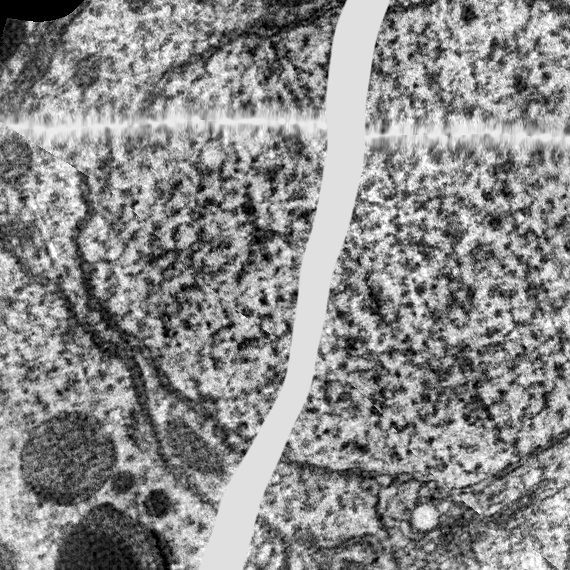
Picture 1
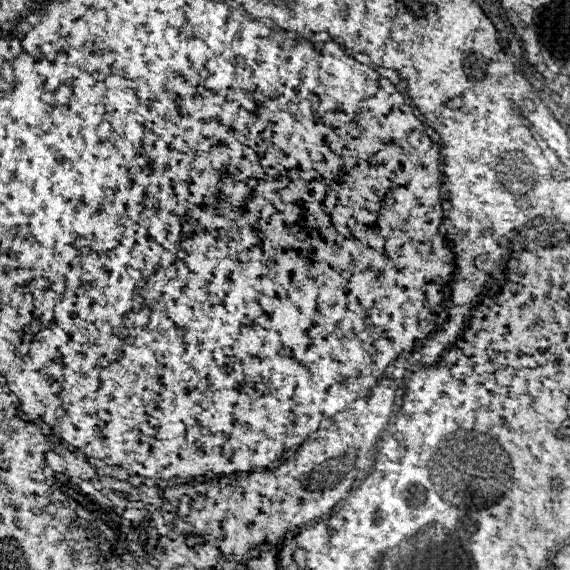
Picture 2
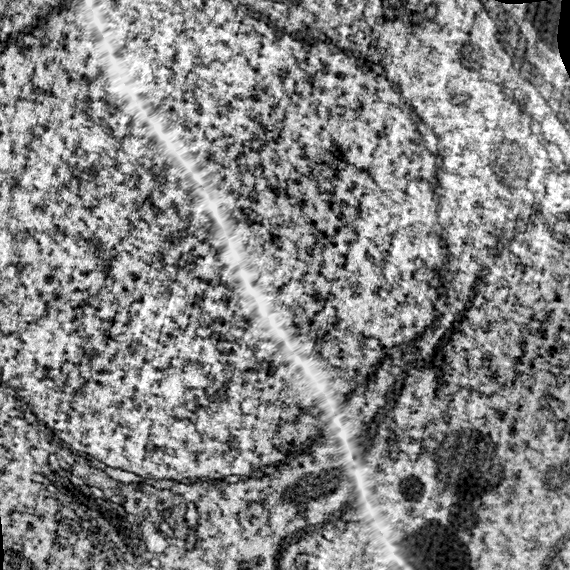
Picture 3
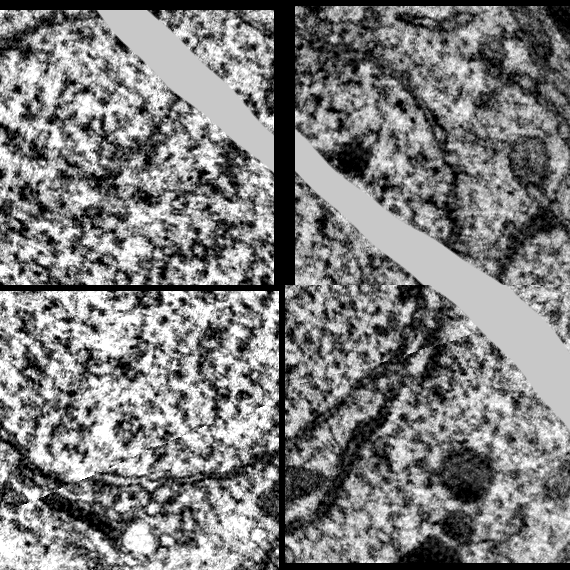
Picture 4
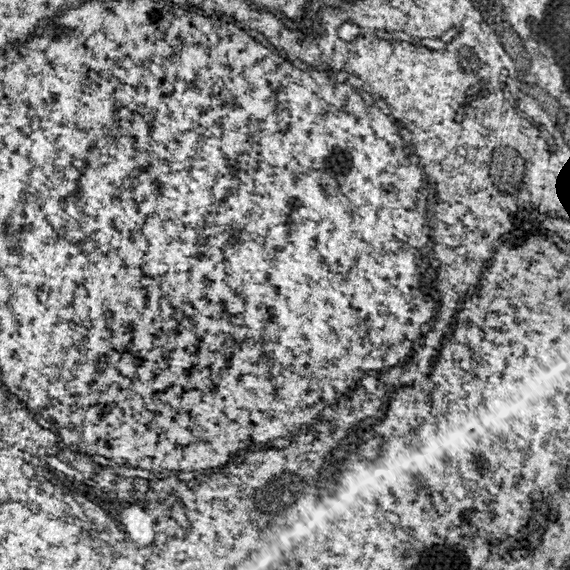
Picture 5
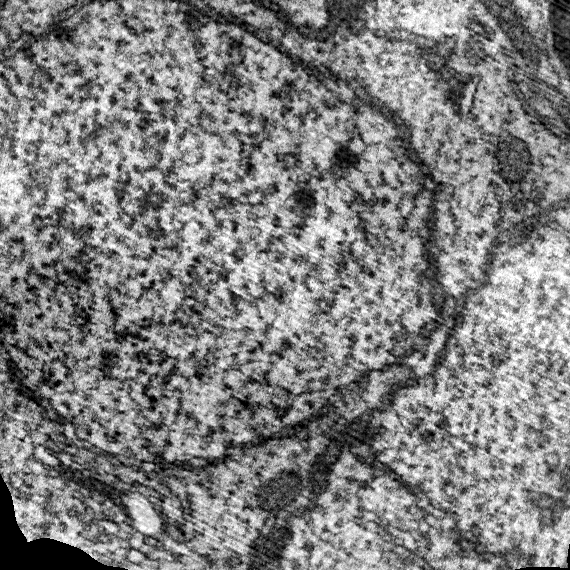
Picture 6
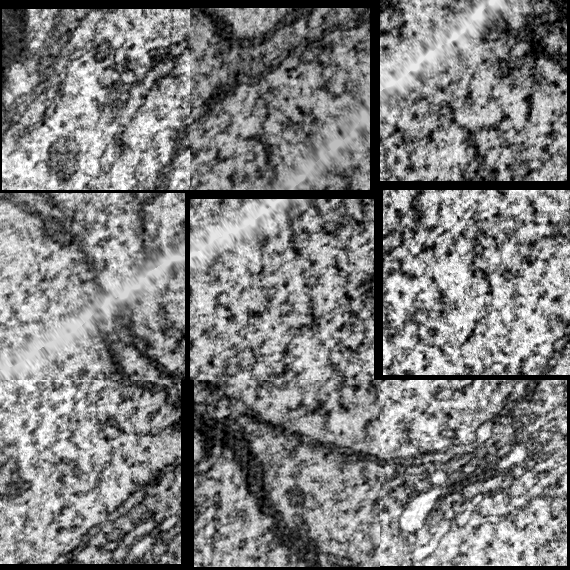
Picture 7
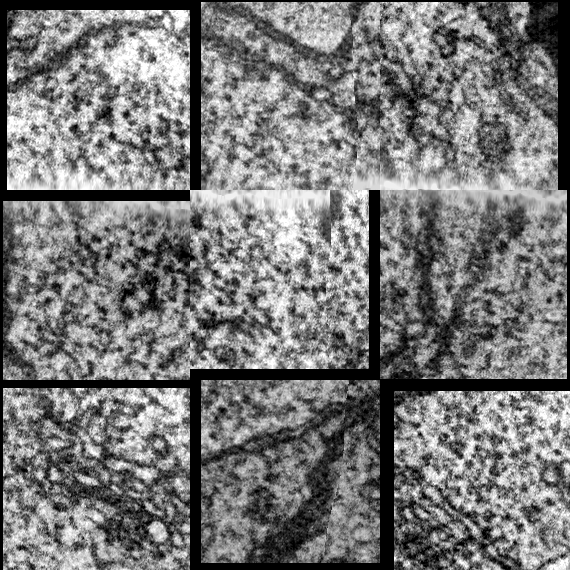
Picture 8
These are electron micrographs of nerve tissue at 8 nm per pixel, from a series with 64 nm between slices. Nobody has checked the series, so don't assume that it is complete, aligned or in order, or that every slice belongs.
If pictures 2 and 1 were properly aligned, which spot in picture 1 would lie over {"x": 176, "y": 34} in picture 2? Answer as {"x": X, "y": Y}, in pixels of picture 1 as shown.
{"x": 425, "y": 47}

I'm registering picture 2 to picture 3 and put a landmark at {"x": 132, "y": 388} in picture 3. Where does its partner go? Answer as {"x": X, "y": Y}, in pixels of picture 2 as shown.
{"x": 129, "y": 382}

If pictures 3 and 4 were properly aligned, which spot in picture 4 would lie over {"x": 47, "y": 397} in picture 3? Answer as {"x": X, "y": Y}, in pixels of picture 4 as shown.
{"x": 17, "y": 411}

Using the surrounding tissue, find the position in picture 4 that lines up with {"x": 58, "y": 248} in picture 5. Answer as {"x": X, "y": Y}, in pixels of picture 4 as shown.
{"x": 25, "y": 274}

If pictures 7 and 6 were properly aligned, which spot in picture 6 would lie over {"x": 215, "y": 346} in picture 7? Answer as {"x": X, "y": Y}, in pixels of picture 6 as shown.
{"x": 341, "y": 333}

